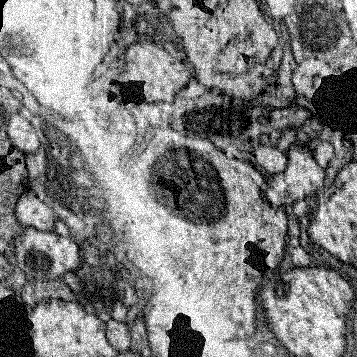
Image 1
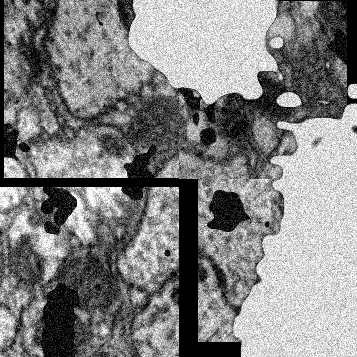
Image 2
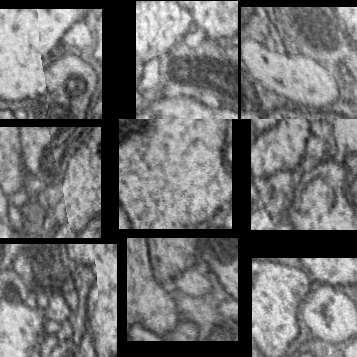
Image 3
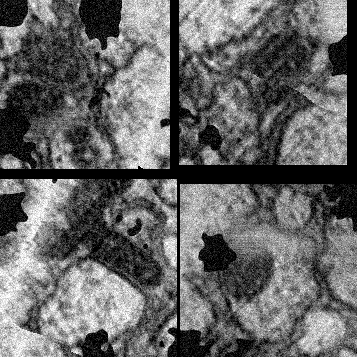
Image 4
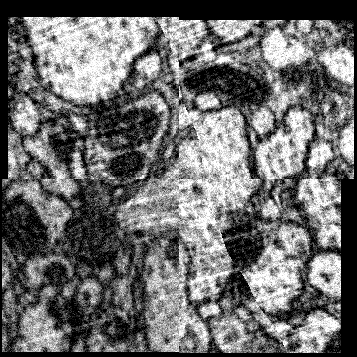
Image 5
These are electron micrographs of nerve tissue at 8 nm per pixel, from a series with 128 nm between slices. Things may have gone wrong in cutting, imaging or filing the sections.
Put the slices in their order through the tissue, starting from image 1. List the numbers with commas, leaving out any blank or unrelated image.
1, 3, 5, 2, 4

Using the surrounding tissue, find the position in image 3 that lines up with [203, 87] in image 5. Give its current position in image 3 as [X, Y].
[190, 76]

